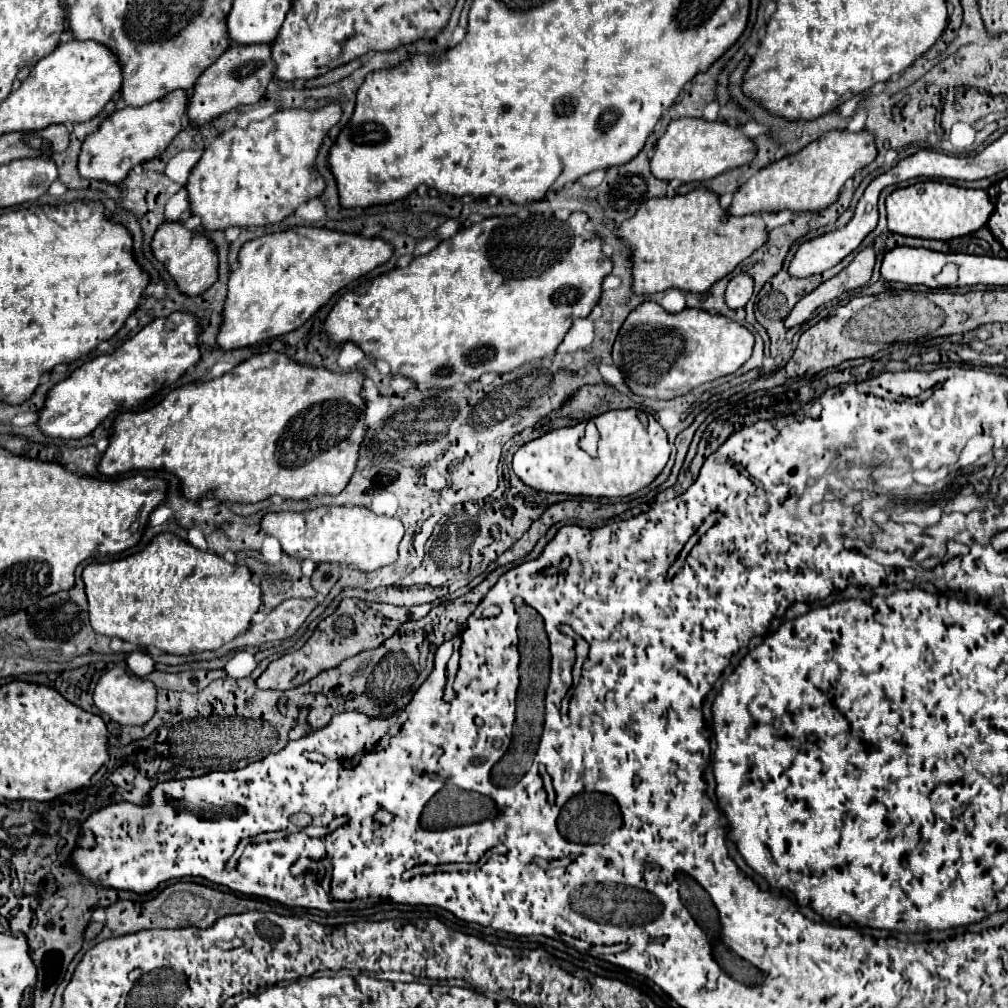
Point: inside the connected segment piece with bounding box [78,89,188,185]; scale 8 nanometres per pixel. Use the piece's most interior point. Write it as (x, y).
(130, 136)

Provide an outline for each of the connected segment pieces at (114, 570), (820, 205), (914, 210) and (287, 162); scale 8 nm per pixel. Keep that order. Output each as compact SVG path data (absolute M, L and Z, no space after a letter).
M174 533L156 535L140 553L128 555L110 563L92 563L82 573L90 625L96 633L120 637L122 641L142 647L158 647L174 655L190 655L218 649L250 627L252 615L260 609L260 587L252 583L252 573L246 565L230 565L212 551L200 551L176 537Z
M828 131L802 151L788 155L780 161L774 161L754 173L732 197L726 215L758 215L758 213L778 213L778 211L822 211L830 207L842 189L842 185L854 177L856 171L864 169L868 163L876 159L876 145L874 137L868 131L848 133L848 131Z
M922 181L910 187L892 191L886 197L886 219L892 233L922 237L922 239L940 239L948 241L954 237L968 235L984 227L994 211L994 205L984 189L966 189L958 185L948 185L942 181Z
M330 103L320 111L298 111L298 109L276 111L274 115L262 121L248 123L248 127L234 125L226 129L204 149L202 159L192 169L186 181L192 215L198 215L202 219L202 227L206 231L224 231L228 227L250 227L250 225L262 227L280 223L284 217L294 213L298 205L306 203L312 197L318 197L324 191L324 181L318 175L314 161L326 131L340 121L340 115L342 109L336 103Z

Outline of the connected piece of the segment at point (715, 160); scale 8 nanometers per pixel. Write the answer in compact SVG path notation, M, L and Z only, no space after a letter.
M676 119L668 125L664 137L654 147L654 155L650 157L650 171L656 179L662 181L708 181L728 169L750 163L754 155L754 143L738 127L730 127L722 121L708 123L704 119Z

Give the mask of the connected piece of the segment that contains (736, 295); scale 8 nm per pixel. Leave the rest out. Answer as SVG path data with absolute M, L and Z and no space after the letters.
M742 273L742 275L736 275L730 279L728 287L726 287L726 305L730 309L738 309L738 307L744 307L752 295L752 287L754 287L754 281L750 279L750 275Z

